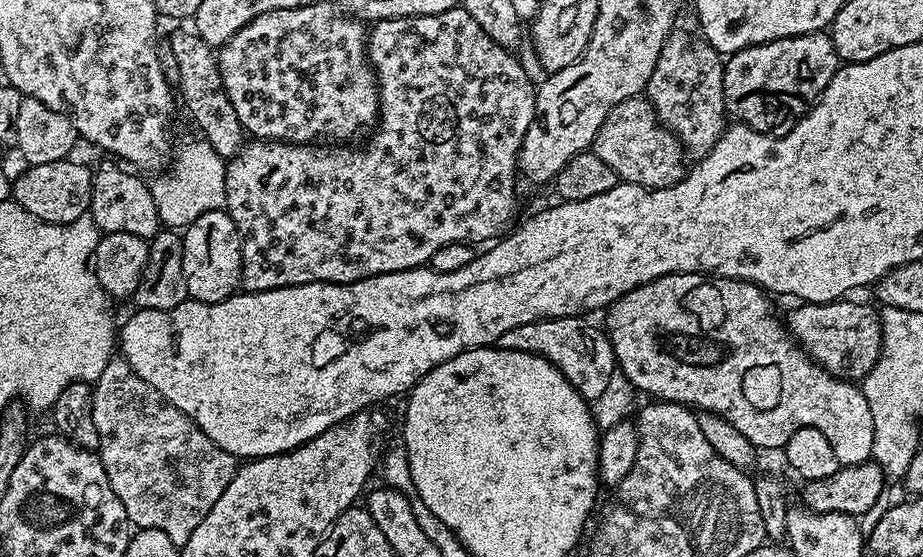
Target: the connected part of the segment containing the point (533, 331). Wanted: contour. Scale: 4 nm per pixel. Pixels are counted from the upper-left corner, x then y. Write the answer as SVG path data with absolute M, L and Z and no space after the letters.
M567 316L526 322L514 326L514 330L506 330L498 344L506 350L533 352L546 358L568 379L570 386L574 386L574 390L582 394L584 400L591 402L598 398L598 394L606 391L610 378L618 371L618 365L607 331L600 326L595 328L586 321L587 319L578 316Z

